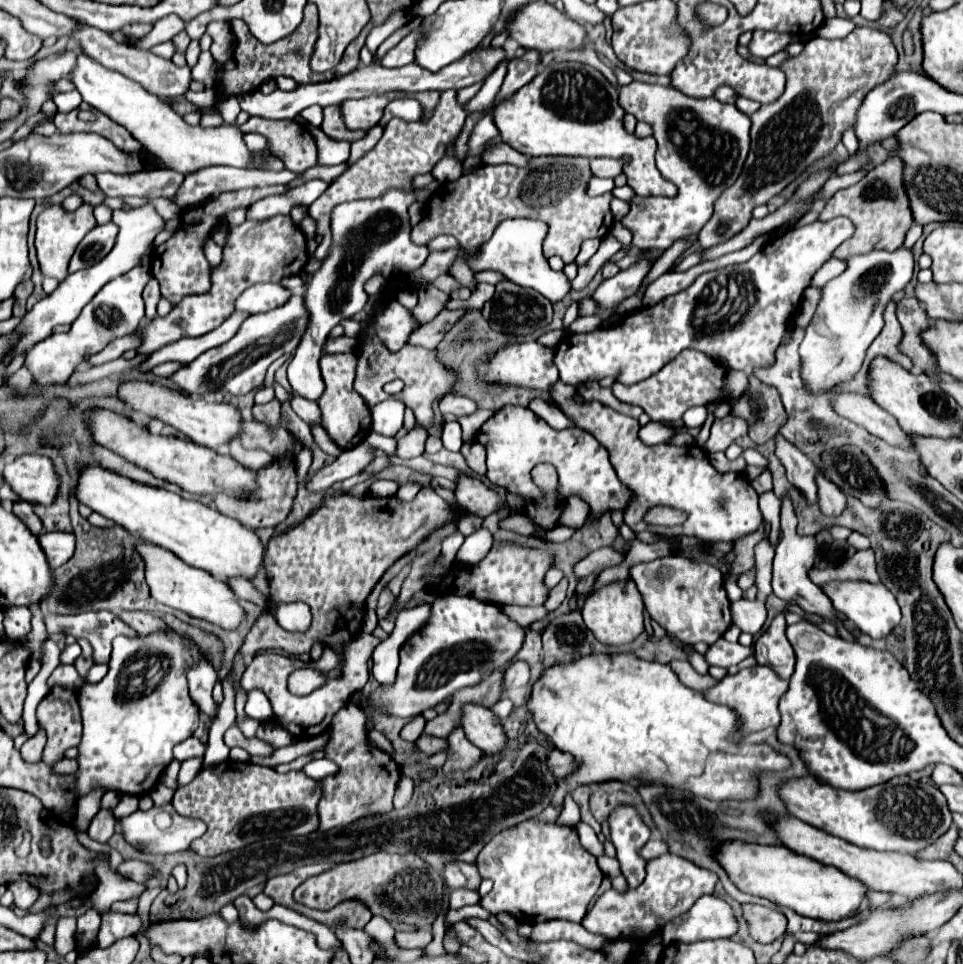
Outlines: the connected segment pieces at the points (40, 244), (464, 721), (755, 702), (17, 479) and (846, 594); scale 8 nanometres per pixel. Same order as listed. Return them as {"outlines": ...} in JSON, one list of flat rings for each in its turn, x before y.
{"outlines":[[[53,204,45,208,37,216,37,236,35,236,35,248,37,248,37,260,41,266,43,276,57,278,59,282,67,278,67,266,71,260,71,254,75,252,77,244,85,238,89,230,97,226,93,218,93,206,91,204,81,204,75,212,67,212,61,204]],[[465,704,461,708,461,728,467,740,485,754,495,754,503,748,501,720,485,706]],[[753,666,753,668,745,668,737,674,727,674,713,688,705,690,703,696,709,702,729,706,739,716,737,732,747,734,741,735,739,743,750,744,762,742,767,736,776,734,777,727,773,726,779,726,779,720,781,720,777,702,785,690,787,690,787,680,779,680,779,676,775,676,775,672,771,672,771,668,767,668,767,666]],[[23,454,13,462,7,462,3,468,3,480,27,502,51,504,59,488,53,462,41,454]],[[831,580,821,584,821,590,831,598,833,606,845,614,863,634,869,634,871,638,885,638,901,620,901,610,895,600,895,596,883,586,883,584,873,584,865,580]]]}

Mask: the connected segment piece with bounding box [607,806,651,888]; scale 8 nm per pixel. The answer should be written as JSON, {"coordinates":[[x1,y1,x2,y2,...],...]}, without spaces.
{"coordinates":[[623,806,617,808,609,816,611,840,617,848,617,860,621,864,621,872,629,882,629,888,637,888,645,878,645,860,639,856,639,848,649,840,651,832,643,824,641,816,635,808]]}

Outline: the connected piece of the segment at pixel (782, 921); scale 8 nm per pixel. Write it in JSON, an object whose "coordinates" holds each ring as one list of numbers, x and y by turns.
{"coordinates":[[743,904,743,916,749,924,749,936,759,944,777,940,787,928,787,918,783,912,759,904]]}

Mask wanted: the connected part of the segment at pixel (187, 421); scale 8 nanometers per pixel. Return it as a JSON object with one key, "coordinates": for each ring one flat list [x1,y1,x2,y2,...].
{"coordinates":[[131,380,131,382,121,382,117,388,117,398,127,404,131,410,141,412,149,418,159,418,161,422,177,428,179,432,183,432,189,440,207,446,207,448,219,448,221,444,227,444,233,436,239,436,239,422,241,422,241,414,237,408,233,408,231,404,209,404,201,398,193,398,187,396,179,390,167,388,159,382,141,382,141,380]]}

